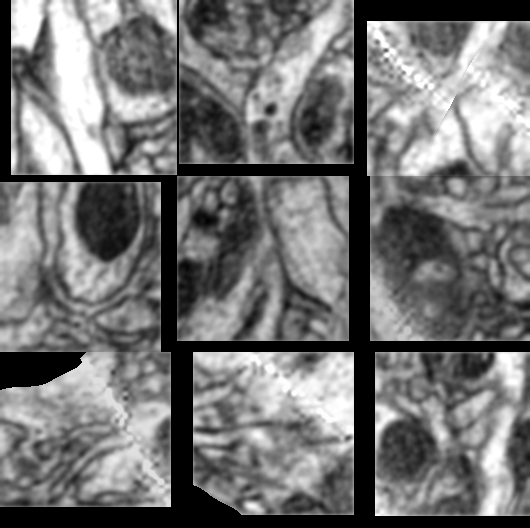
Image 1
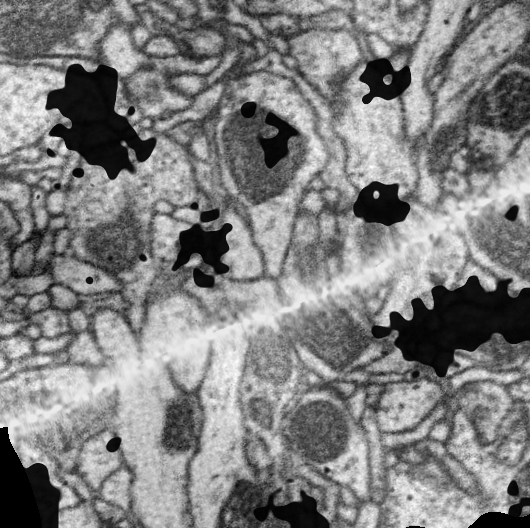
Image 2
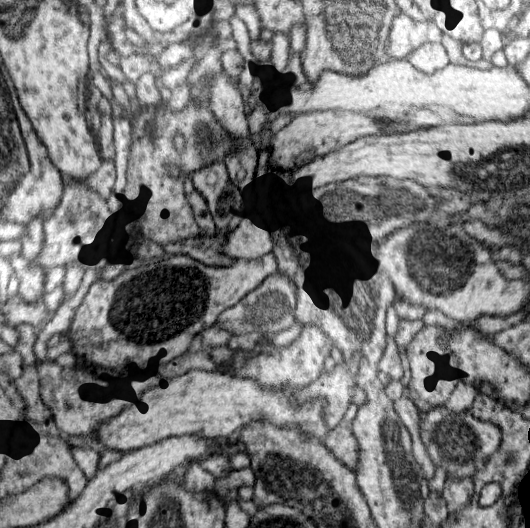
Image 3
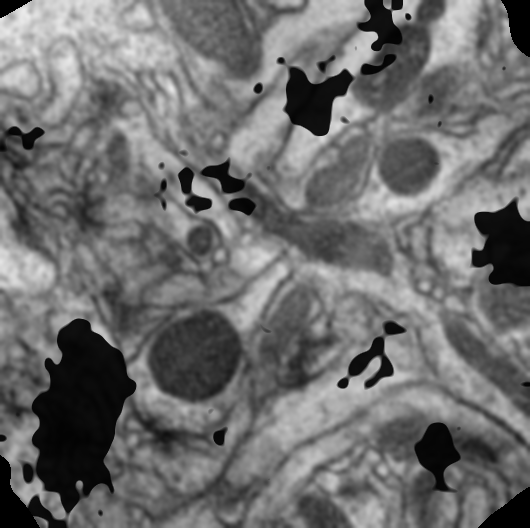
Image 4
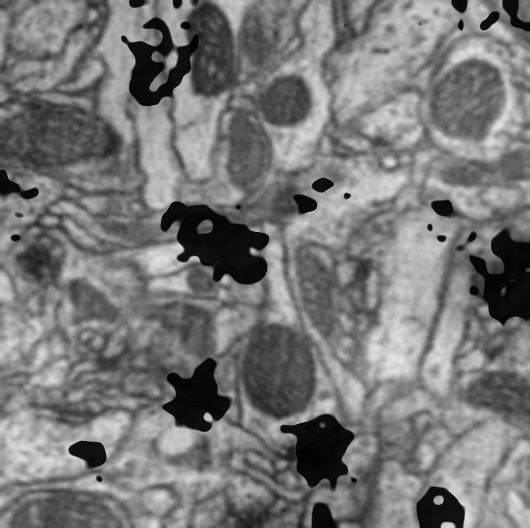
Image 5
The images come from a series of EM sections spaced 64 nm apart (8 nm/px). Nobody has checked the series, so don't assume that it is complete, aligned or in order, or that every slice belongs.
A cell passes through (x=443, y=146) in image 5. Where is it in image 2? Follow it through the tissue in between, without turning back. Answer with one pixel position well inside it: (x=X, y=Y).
(x=489, y=402)

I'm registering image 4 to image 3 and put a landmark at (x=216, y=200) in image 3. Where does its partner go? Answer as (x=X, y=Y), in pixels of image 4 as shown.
(x=187, y=240)

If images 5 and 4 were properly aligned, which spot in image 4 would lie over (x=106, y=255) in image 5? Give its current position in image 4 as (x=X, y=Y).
(x=161, y=147)

